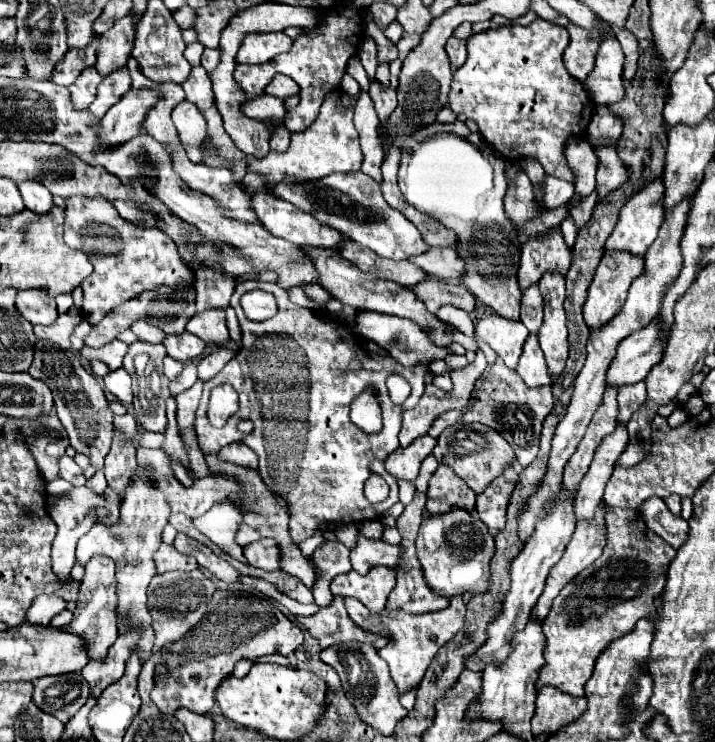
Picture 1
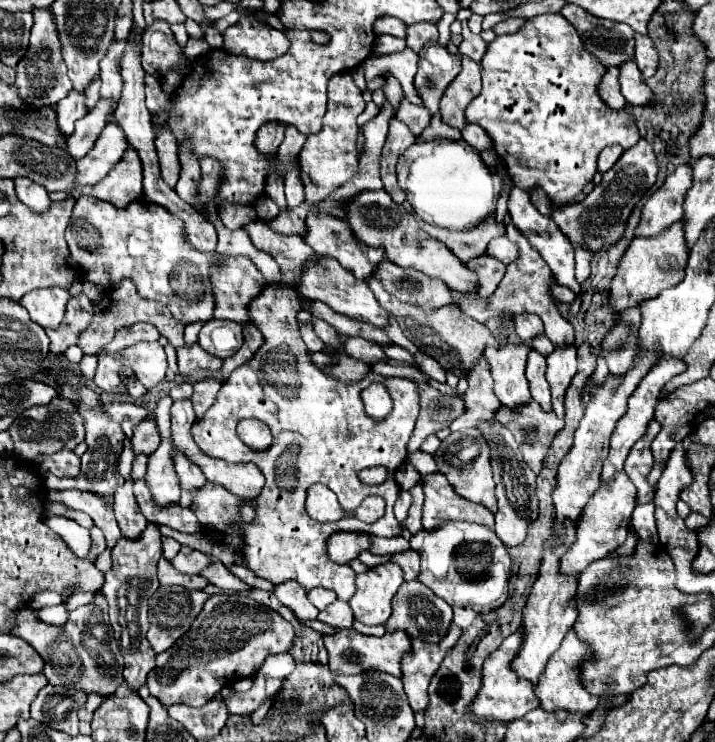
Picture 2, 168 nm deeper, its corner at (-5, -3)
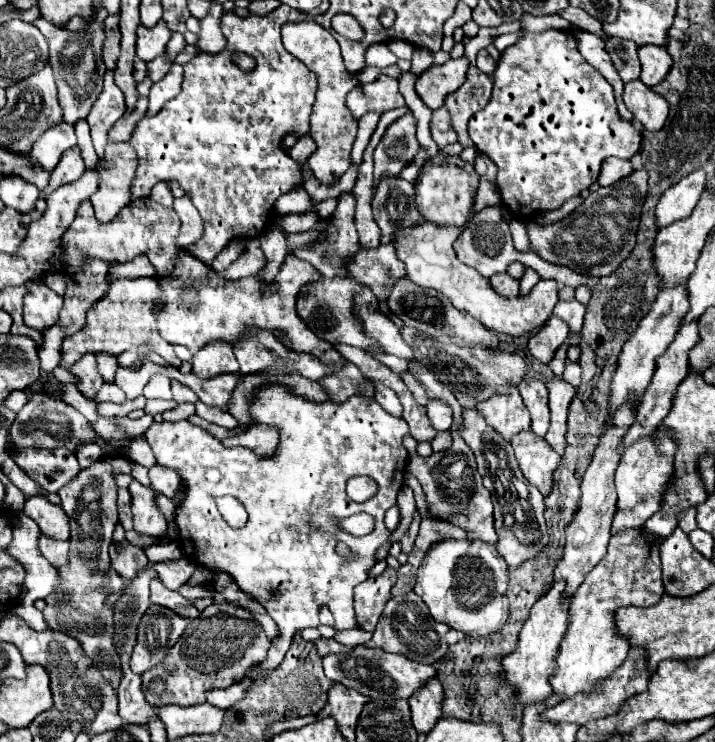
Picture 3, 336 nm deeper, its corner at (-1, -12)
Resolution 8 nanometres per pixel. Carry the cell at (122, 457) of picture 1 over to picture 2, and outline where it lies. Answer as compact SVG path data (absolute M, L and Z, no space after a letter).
M126 479L124 485L120 485L114 493L114 513L116 513L116 521L120 525L120 531L124 537L134 537L140 535L140 531L144 531L146 527L146 517L142 515L138 501L134 497L134 481Z

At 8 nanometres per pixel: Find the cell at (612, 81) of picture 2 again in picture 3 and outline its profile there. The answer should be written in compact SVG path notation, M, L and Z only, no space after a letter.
M580 30L576 32L575 38L578 42L578 50L582 58L584 58L588 64L592 64L592 66L610 82L610 86L614 88L620 116L622 116L624 120L632 120L632 118L634 118L632 112L630 112L630 110L624 106L624 102L622 102L622 88L624 88L624 82L620 80L620 76L618 76L618 72L616 72L616 68L614 68L610 56L608 52L606 52L606 48L604 48L604 42L595 34Z

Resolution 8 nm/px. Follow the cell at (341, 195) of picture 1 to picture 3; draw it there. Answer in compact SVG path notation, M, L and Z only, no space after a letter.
M424 222L420 228L416 228L416 232L400 232L400 236L396 236L394 246L396 252L400 254L400 260L404 260L408 268L408 278L422 288L432 288L448 296L458 310L468 312L470 316L474 316L494 332L520 338L520 336L530 336L538 328L542 328L552 316L550 310L554 310L558 302L558 284L554 280L540 280L530 294L510 300L496 294L488 278L484 278L474 268L462 264L456 258L452 244L460 236L460 232L462 230L456 226L442 226L432 222Z

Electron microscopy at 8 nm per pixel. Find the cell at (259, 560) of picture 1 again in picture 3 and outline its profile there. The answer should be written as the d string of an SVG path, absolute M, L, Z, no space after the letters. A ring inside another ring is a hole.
M268 384L260 392L256 392L254 402L250 404L250 412L256 422L266 422L280 428L280 446L270 458L256 456L252 450L242 446L224 448L214 436L210 436L200 426L190 424L188 420L162 424L154 422L144 432L144 440L154 450L156 462L160 466L176 470L182 478L184 494L176 508L176 528L180 546L188 560L208 570L230 574L238 588L256 602L260 602L278 626L278 636L272 640L266 660L262 664L252 666L248 672L248 678L256 680L262 672L280 666L298 630L316 628L316 618L322 606L326 606L334 614L336 630L356 626L352 590L356 584L370 578L370 568L376 564L376 550L390 538L390 530L384 528L384 514L396 504L396 494L404 486L408 452L402 446L402 438L404 434L408 434L408 424L404 424L404 418L394 418L384 412L375 400L367 401L359 395L354 395L342 404L330 401L306 402L304 398L294 396L286 390L286 386L280 384ZM352 476L370 476L372 480L376 480L376 496L362 504L352 502L344 492L346 480ZM226 494L238 498L248 510L248 522L244 528L230 528L218 512L216 498ZM360 512L366 512L376 520L376 530L366 538L356 538L344 532L338 524L340 518ZM336 542L344 542L350 548L352 558L342 560L342 556L334 554Z

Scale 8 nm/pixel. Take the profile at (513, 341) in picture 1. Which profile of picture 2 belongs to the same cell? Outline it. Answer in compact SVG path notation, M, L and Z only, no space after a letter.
M504 341L498 347L484 349L494 379L494 393L500 399L500 403L512 411L520 409L530 399L528 381L524 377L528 351L530 351L528 343L510 341Z

